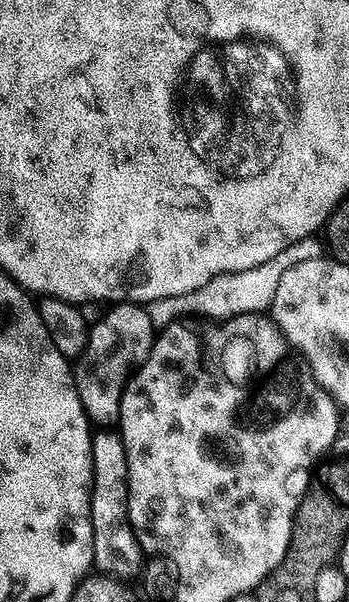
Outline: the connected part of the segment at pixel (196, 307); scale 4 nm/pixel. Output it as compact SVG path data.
M314 241L294 243L286 251L281 251L275 259L256 269L244 269L240 273L224 273L192 293L180 293L176 297L157 299L145 304L145 309L155 328L158 329L167 327L169 323L181 320L183 317L201 317L206 321L221 321L235 319L237 315L266 313L274 304L276 289L280 289L280 281L286 270L295 263L301 263L303 259L318 254L318 247Z

